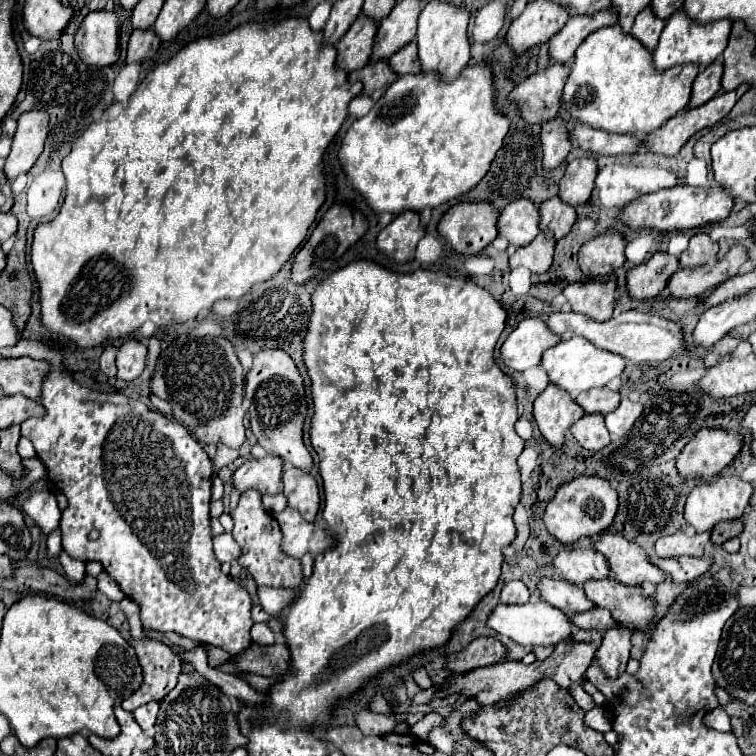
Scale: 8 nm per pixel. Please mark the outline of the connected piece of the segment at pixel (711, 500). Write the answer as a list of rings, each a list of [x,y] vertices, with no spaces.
[[[720,476],[710,484],[704,482],[692,488],[684,506],[684,518],[688,524],[696,528],[696,532],[706,532],[712,530],[712,526],[722,520],[740,518],[750,502],[750,496],[752,496],[752,486],[748,482],[742,482],[738,476]]]

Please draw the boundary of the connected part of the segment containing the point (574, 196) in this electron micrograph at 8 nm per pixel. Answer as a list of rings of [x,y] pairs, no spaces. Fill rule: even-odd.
[[[584,156],[584,158],[572,160],[560,182],[558,196],[572,206],[580,206],[580,204],[588,202],[588,198],[594,190],[596,174],[598,174],[598,164],[596,164],[594,156]]]

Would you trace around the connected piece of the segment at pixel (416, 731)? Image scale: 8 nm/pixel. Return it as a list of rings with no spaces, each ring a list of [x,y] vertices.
[[[428,714],[428,716],[424,716],[416,726],[412,726],[412,734],[428,742],[430,730],[436,728],[436,726],[440,726],[440,720],[442,720],[442,718],[440,718],[438,714]]]

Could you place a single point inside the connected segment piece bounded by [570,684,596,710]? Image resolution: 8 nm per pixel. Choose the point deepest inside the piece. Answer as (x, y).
(580, 696)

